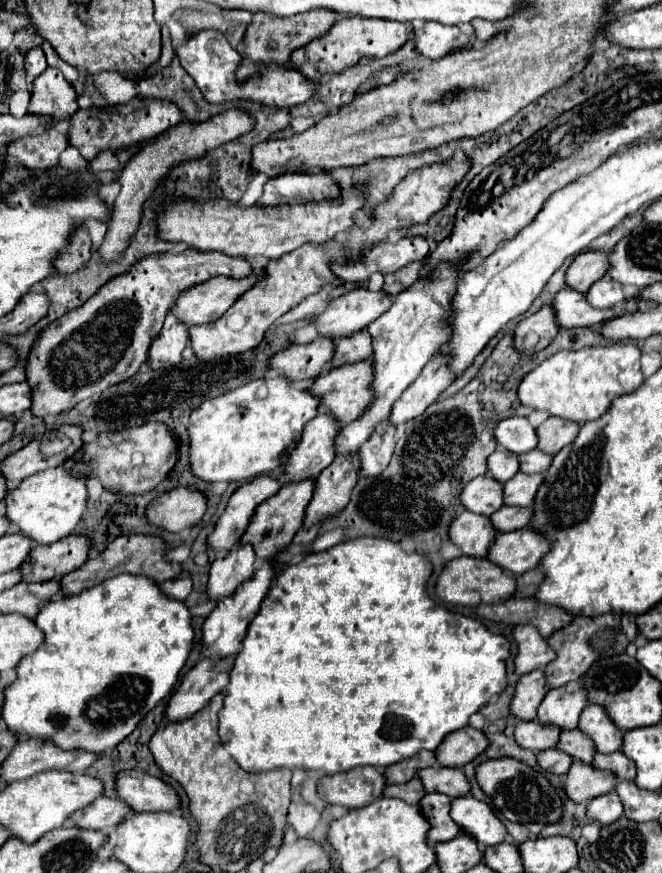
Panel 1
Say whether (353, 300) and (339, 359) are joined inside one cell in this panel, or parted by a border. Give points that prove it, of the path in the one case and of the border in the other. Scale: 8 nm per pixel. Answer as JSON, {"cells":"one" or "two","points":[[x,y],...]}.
{"cells":"two","points":[[335,340],[352,336],[354,333],[359,333],[362,329],[367,329]]}

